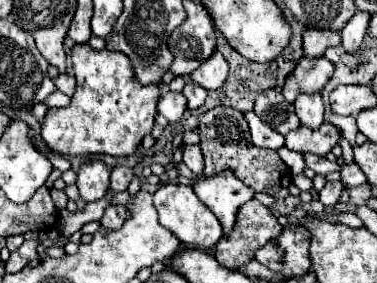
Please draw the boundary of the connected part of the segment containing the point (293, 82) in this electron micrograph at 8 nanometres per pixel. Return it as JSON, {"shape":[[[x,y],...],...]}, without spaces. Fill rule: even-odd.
{"shape":[[[325,56],[301,58],[295,70],[285,78],[283,96],[287,102],[295,102],[299,94],[321,92],[321,88],[329,82],[329,76],[333,76],[333,64]]]}

